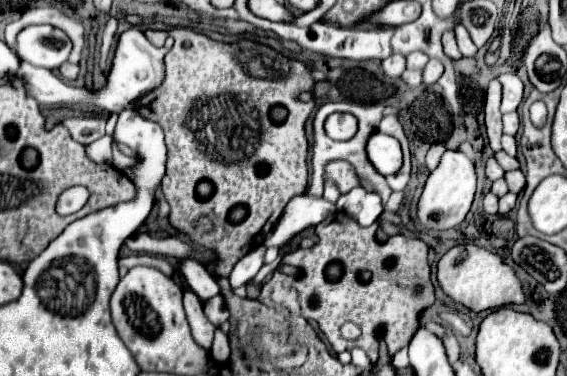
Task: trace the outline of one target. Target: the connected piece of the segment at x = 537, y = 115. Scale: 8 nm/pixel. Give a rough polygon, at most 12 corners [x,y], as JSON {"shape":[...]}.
{"shape":[[543,101],[531,105],[531,121],[543,127],[547,119],[547,107]]}

